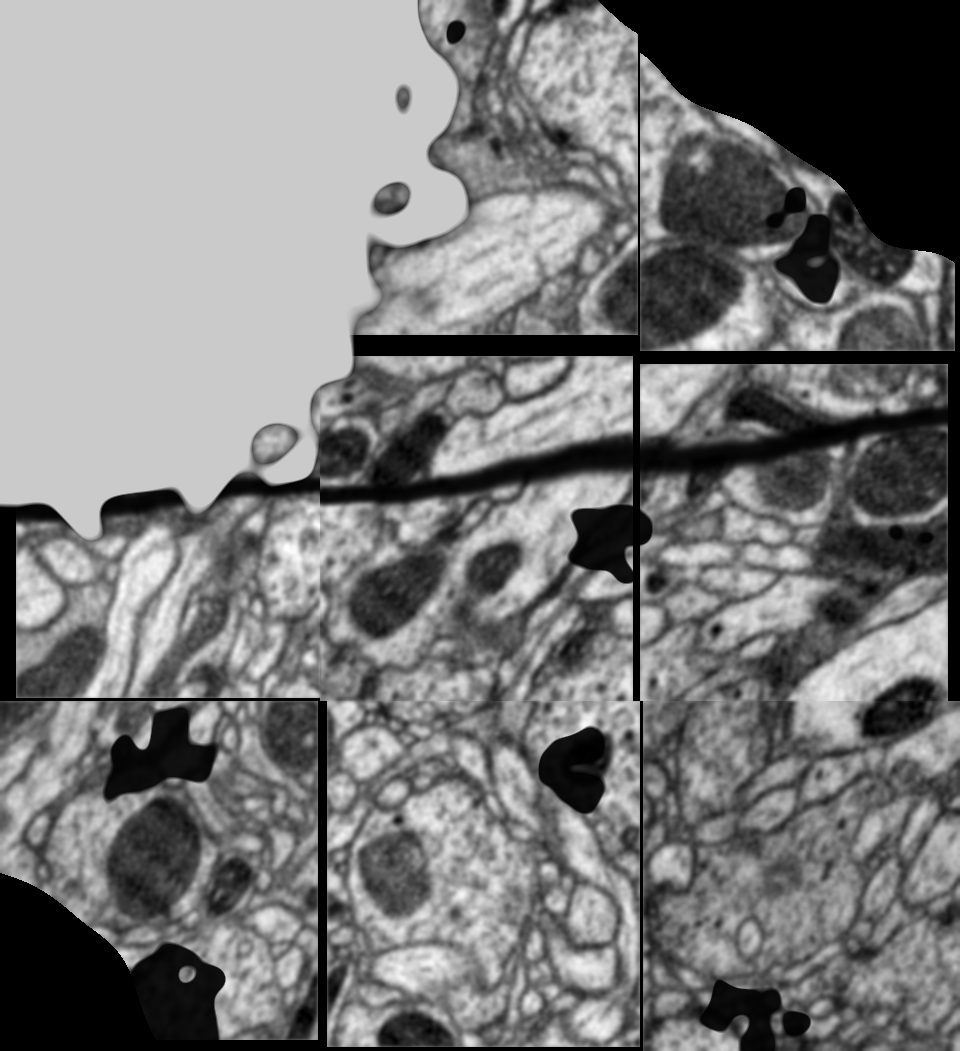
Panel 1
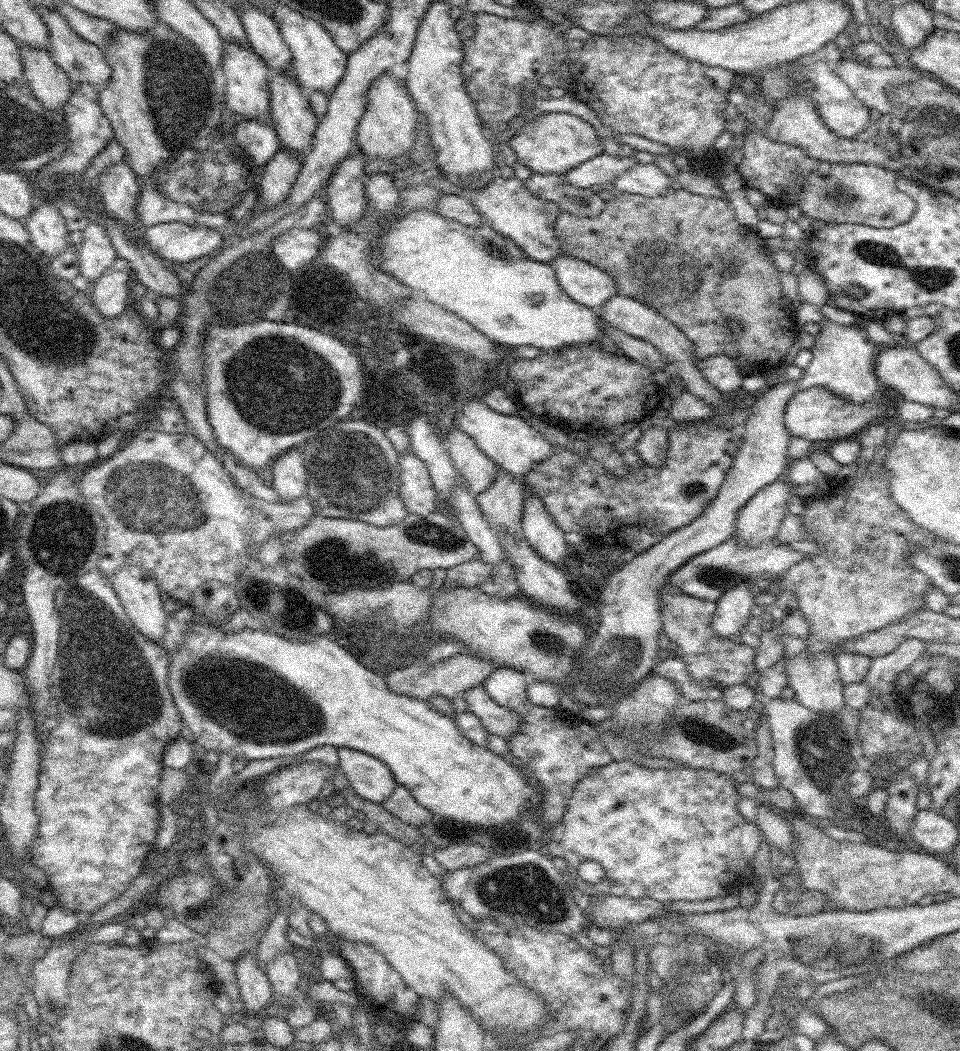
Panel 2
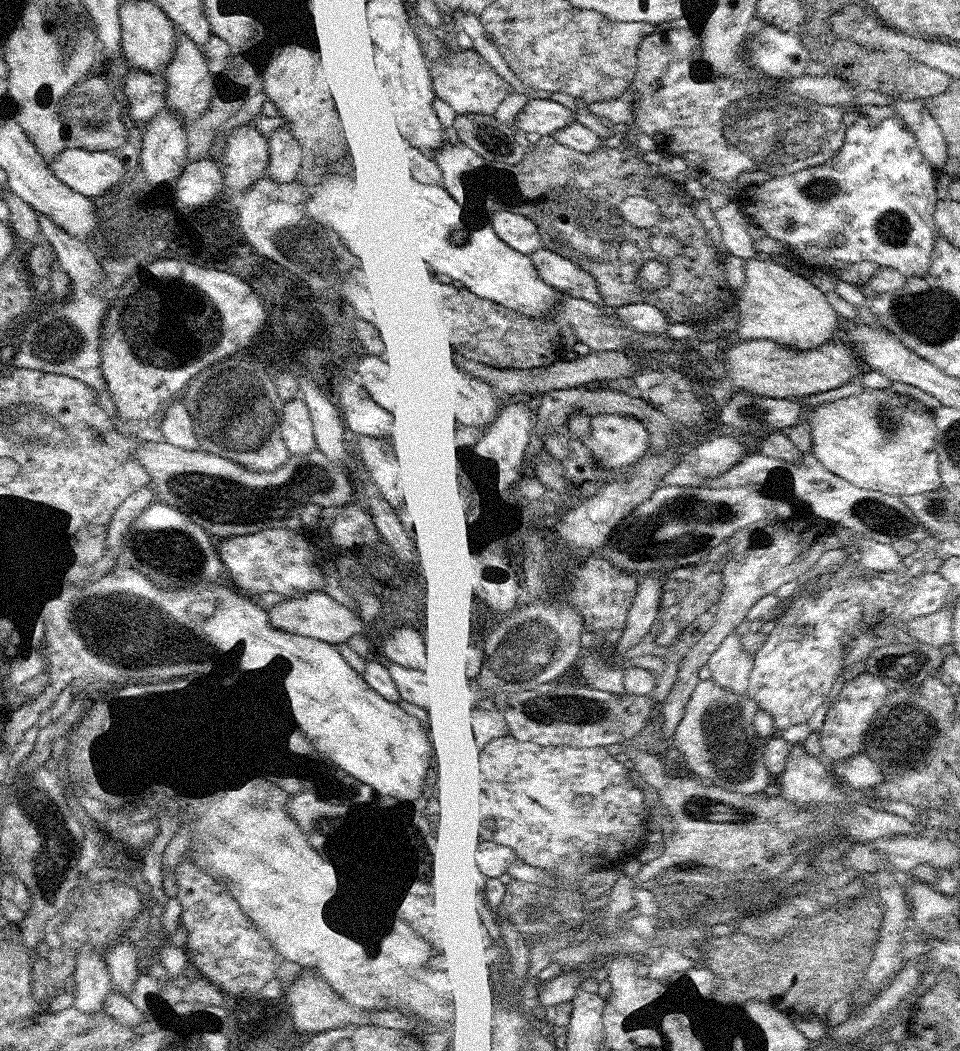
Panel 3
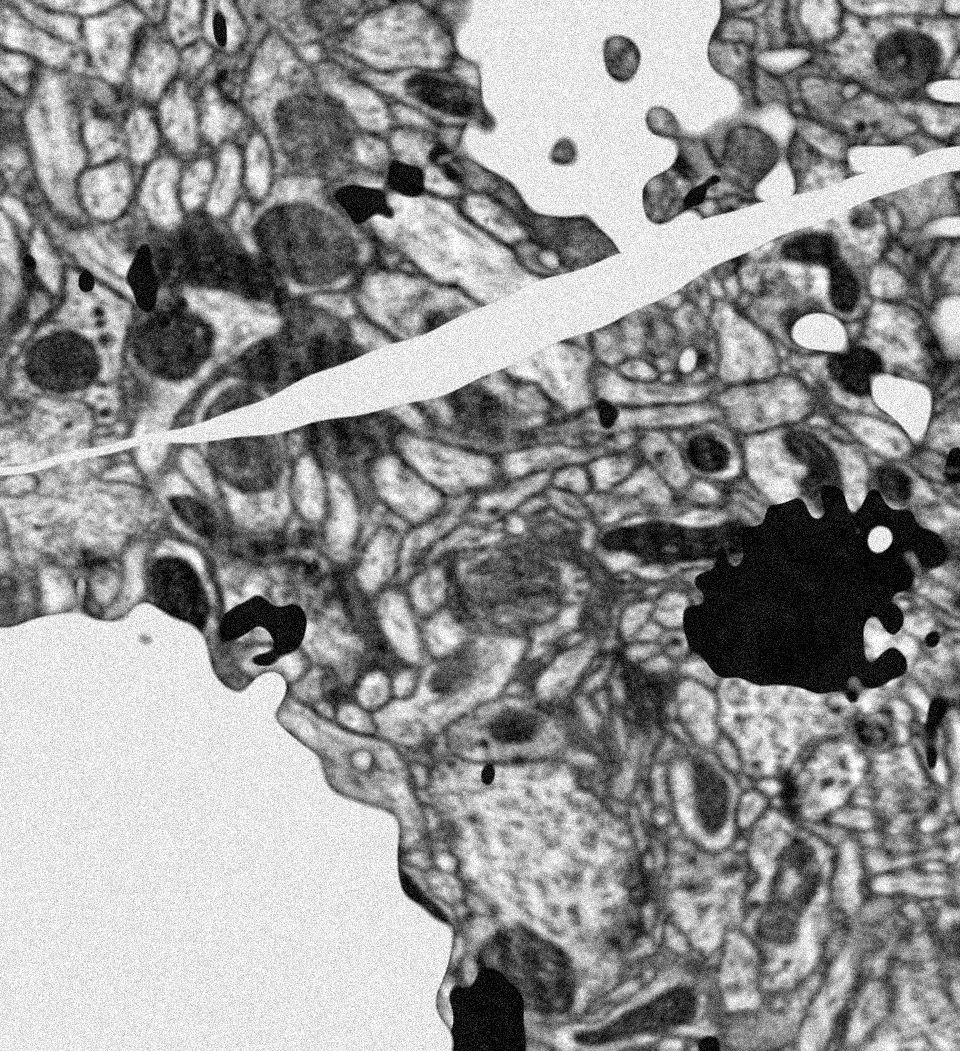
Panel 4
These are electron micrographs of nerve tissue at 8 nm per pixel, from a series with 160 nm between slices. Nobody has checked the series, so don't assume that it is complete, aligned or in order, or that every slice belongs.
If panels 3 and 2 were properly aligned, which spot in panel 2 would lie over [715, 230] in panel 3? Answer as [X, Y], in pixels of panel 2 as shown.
[788, 280]

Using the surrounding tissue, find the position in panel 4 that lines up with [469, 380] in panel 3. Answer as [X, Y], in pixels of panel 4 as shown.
[444, 440]

